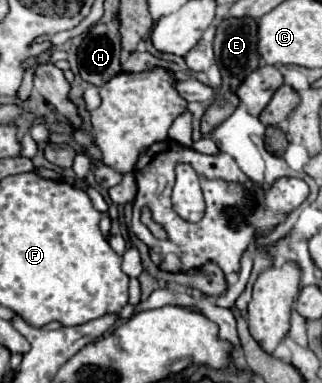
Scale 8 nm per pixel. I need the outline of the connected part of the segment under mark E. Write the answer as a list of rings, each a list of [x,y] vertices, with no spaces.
[[[243,16],[243,18],[221,20],[215,32],[215,60],[223,76],[223,84],[219,88],[219,108],[215,98],[201,118],[201,134],[209,134],[215,126],[219,126],[223,120],[227,120],[235,112],[235,108],[239,106],[237,88],[261,64],[261,54],[257,54],[257,18]]]

